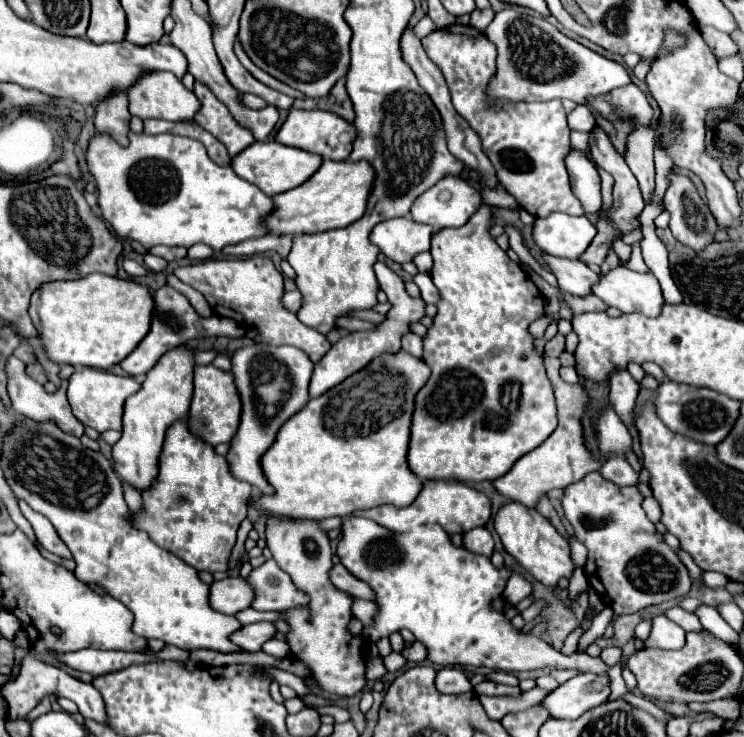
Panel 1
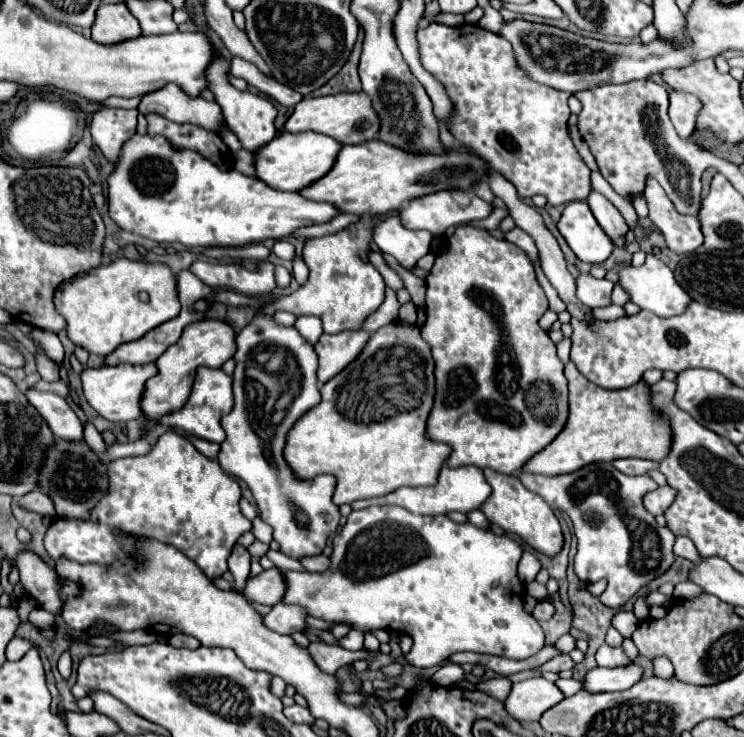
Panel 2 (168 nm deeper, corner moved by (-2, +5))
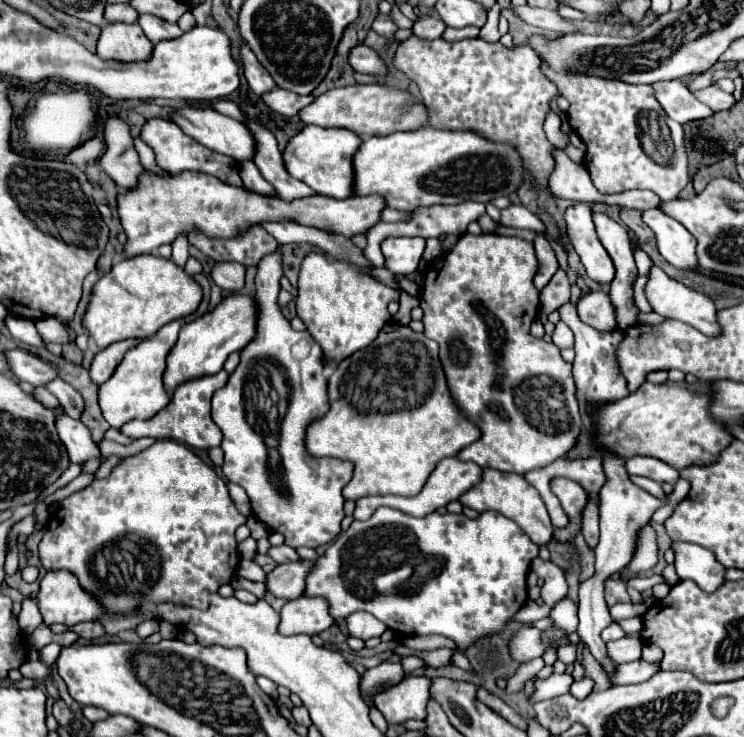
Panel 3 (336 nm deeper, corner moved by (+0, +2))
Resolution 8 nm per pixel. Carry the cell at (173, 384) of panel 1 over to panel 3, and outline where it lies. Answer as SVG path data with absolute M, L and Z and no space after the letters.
M230 294L222 298L222 302L204 316L184 324L180 328L180 338L176 346L170 350L166 360L166 372L164 372L164 384L168 392L174 392L174 388L186 380L204 376L204 374L216 374L222 370L226 358L232 352L240 352L252 338L256 338L256 318L258 318L258 306L256 300L244 294Z

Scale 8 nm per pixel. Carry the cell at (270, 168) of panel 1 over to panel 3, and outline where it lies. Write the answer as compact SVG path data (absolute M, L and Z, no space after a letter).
M306 126L300 134L296 134L286 150L284 164L288 174L308 184L312 190L332 198L348 198L354 196L354 166L352 158L360 148L362 138L352 134L350 130L340 128L322 128L322 126Z

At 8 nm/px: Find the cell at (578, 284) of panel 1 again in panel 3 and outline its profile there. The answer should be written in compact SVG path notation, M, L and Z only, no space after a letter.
M590 292L578 302L578 316L588 326L594 326L600 332L614 332L616 318L614 318L614 306L610 302L610 296L604 292Z

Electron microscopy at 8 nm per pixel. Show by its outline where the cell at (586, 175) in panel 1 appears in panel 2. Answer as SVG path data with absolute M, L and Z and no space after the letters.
M590 189L590 195L586 199L590 211L594 213L600 227L606 231L606 235L612 239L614 245L624 245L624 235L628 231L628 225L620 211L596 189Z

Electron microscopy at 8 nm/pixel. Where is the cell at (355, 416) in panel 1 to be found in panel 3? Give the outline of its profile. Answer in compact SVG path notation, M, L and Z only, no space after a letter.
M388 322L370 346L338 364L328 380L328 396L330 412L310 424L306 446L312 456L334 456L354 462L354 476L344 488L346 500L372 494L416 496L442 458L456 456L462 448L480 438L480 430L474 422L456 408L438 358L436 342L398 322Z

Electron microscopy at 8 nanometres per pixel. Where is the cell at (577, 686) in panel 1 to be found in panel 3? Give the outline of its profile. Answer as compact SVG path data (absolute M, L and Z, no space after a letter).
M646 660L628 662L628 664L616 666L616 674L614 674L614 678L610 682L612 682L612 686L620 686L620 684L640 684L640 682L652 678L658 670L660 670L660 662L658 664L650 664Z

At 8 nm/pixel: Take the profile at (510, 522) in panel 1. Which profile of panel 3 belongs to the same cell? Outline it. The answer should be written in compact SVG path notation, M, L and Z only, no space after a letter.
M484 468L482 470L482 478L478 482L478 486L470 488L468 492L464 492L460 498L458 498L464 506L470 506L478 512L484 512L484 510L496 510L500 514L504 514L506 518L514 520L528 536L534 544L542 546L542 544L548 544L552 540L552 522L550 522L550 516L548 516L548 510L540 498L540 494L536 492L536 488L532 488L522 474L506 474L506 472L498 472L494 468Z

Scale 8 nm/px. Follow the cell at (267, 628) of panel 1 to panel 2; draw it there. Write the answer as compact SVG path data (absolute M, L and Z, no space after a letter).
M278 603L264 617L264 623L266 623L268 629L272 629L272 631L276 631L280 635L290 635L294 631L304 629L304 617L306 617L306 611L302 607Z

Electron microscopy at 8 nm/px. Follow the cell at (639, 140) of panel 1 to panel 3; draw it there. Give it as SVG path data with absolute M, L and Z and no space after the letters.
M652 208L644 212L644 222L654 230L660 254L676 268L686 270L688 262L696 264L696 238L673 218L660 210Z

